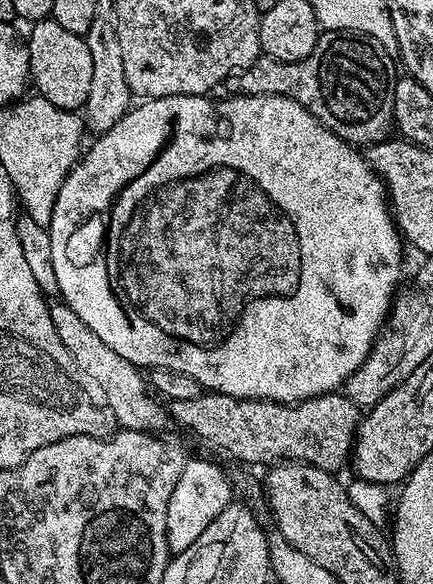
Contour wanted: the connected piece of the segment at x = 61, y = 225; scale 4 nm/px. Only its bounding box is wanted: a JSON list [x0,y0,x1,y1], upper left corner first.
[46,94,390,404]

